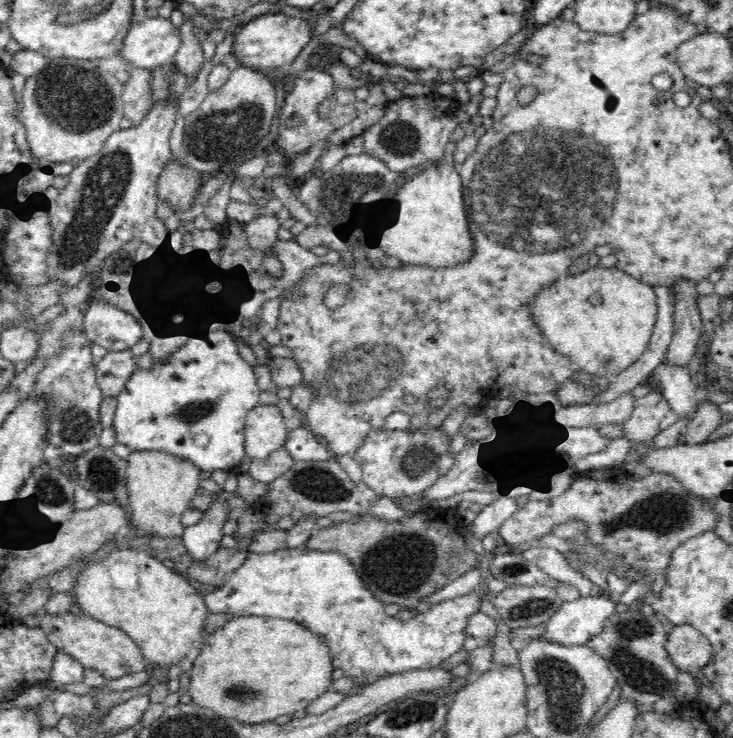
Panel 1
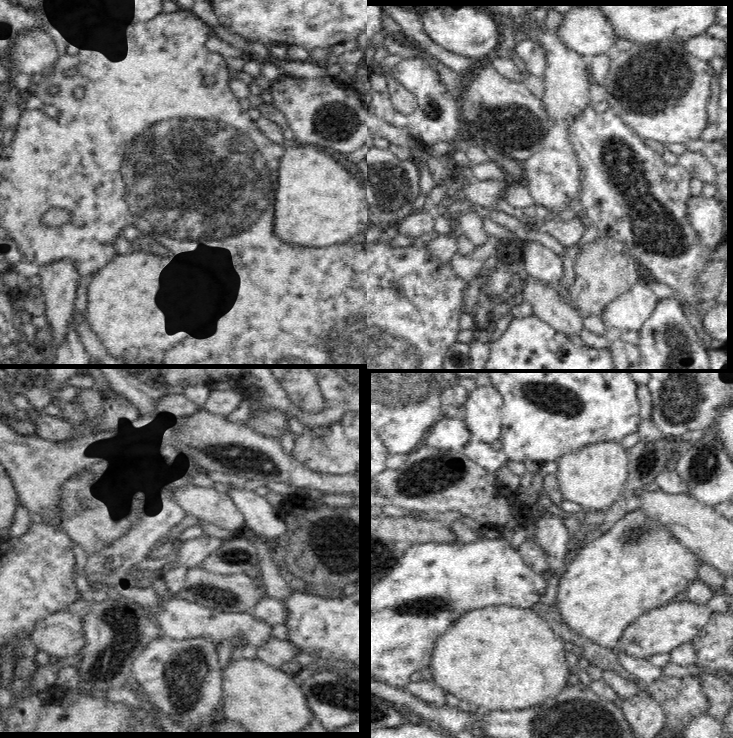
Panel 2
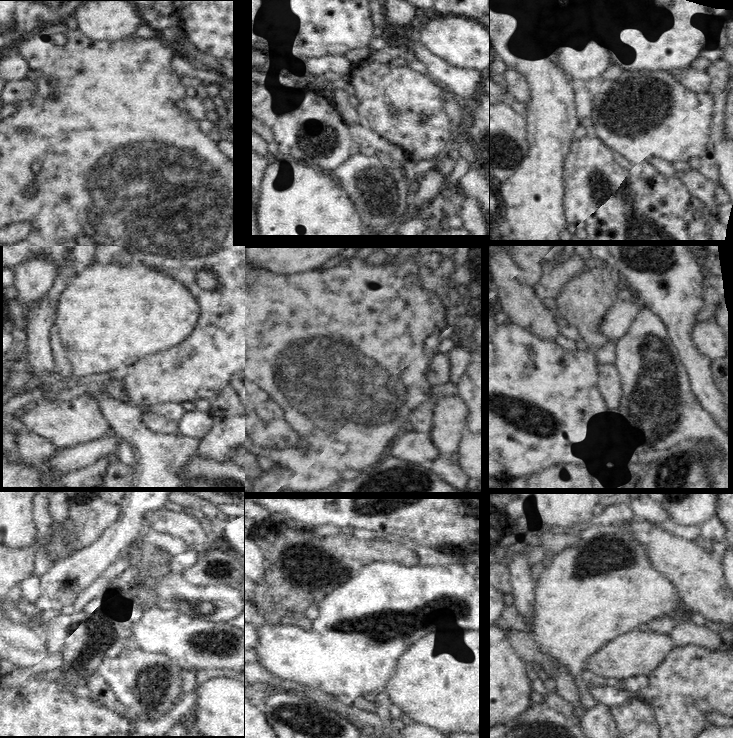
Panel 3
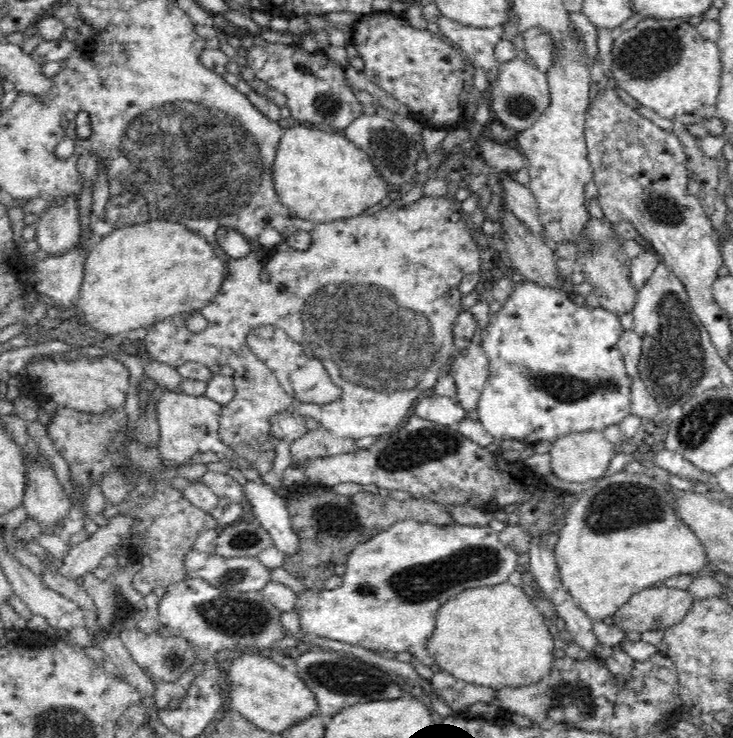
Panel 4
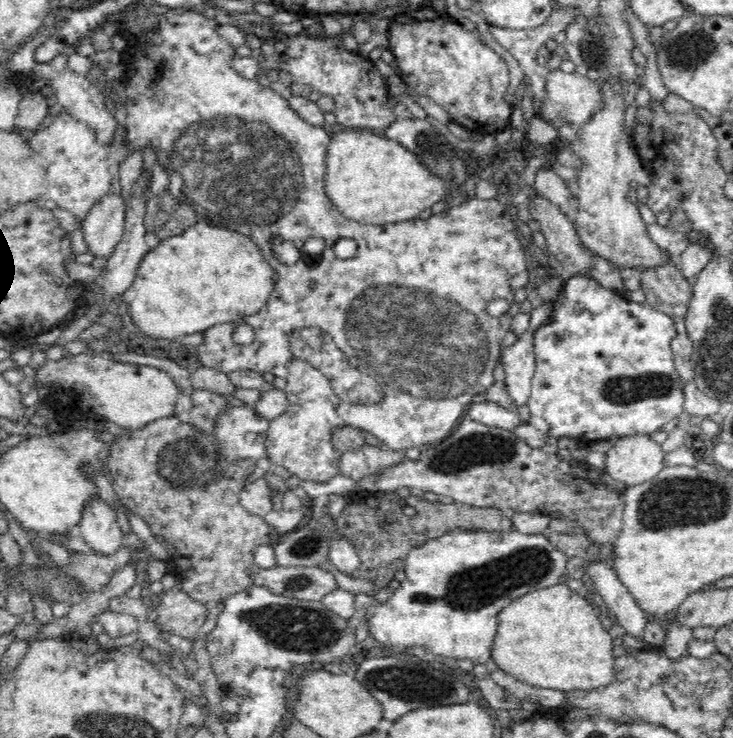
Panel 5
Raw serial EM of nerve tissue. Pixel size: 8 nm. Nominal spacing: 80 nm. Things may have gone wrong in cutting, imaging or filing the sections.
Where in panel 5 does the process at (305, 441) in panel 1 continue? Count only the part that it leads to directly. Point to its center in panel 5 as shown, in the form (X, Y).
(493, 415)

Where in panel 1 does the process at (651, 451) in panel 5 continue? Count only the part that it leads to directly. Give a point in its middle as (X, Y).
(158, 488)

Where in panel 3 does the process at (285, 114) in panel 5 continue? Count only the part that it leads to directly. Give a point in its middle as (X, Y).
(113, 159)

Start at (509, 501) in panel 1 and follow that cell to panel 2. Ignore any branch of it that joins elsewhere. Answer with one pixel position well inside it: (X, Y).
(261, 517)

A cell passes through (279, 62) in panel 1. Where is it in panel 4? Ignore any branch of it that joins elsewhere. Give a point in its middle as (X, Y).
(478, 4)

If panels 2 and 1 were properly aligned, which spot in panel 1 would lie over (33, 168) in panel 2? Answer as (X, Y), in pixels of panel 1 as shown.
(702, 176)

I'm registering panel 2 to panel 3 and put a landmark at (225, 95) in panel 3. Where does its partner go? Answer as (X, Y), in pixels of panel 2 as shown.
(262, 70)

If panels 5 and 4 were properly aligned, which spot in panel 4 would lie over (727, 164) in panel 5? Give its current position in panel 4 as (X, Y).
(686, 168)

